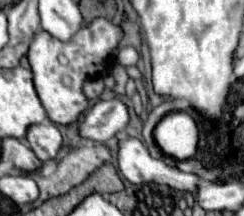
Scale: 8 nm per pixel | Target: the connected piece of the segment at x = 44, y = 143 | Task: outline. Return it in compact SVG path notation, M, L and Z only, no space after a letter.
M39 122L39 124L31 124L27 128L27 136L25 136L29 148L37 154L37 158L41 160L49 160L55 158L63 140L61 134L57 130L57 126L53 122Z

